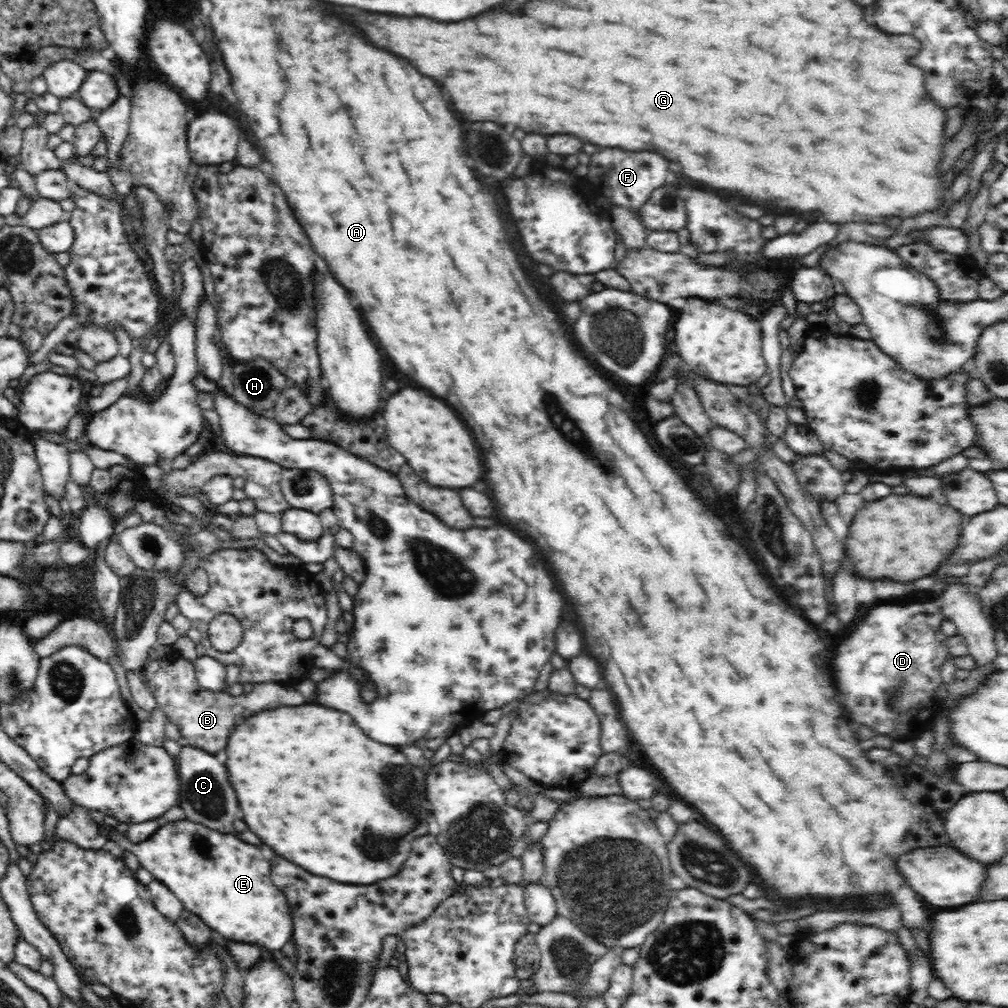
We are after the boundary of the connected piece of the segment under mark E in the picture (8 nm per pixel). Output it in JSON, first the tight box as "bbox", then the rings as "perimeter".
{"bbox":[91,811,293,950],"perimeter":[[[98,811],[91,812],[91,818],[99,826],[108,829],[107,836],[120,845],[124,851],[133,852],[139,864],[146,868],[153,878],[164,884],[178,900],[182,902],[183,908],[199,916],[222,940],[231,942],[245,942],[255,944],[266,950],[281,950],[288,942],[293,940],[293,926],[291,920],[290,905],[285,892],[272,884],[270,880],[270,862],[264,858],[262,850],[238,840],[232,834],[220,834],[214,832],[201,823],[194,820],[180,820],[178,822],[161,822],[158,830],[138,844],[130,842],[125,834],[119,832],[115,827],[104,823],[105,815]]]}

